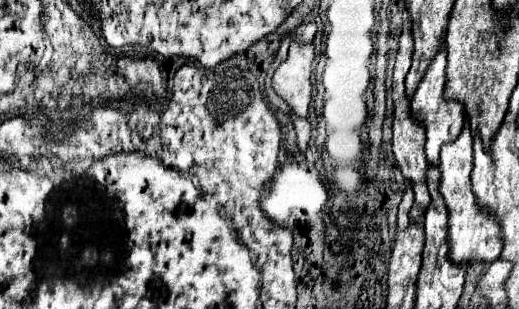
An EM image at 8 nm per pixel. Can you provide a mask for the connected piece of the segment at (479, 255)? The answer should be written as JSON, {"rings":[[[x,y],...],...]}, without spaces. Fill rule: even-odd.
{"rings":[[[464,125],[462,135],[454,143],[442,147],[440,153],[440,193],[450,211],[448,215],[448,241],[450,241],[450,259],[454,263],[474,263],[474,261],[496,261],[502,253],[502,239],[498,239],[498,223],[494,219],[486,219],[482,211],[478,211],[478,203],[474,203],[474,191],[470,187],[470,171],[472,171],[472,133],[470,125]]]}

